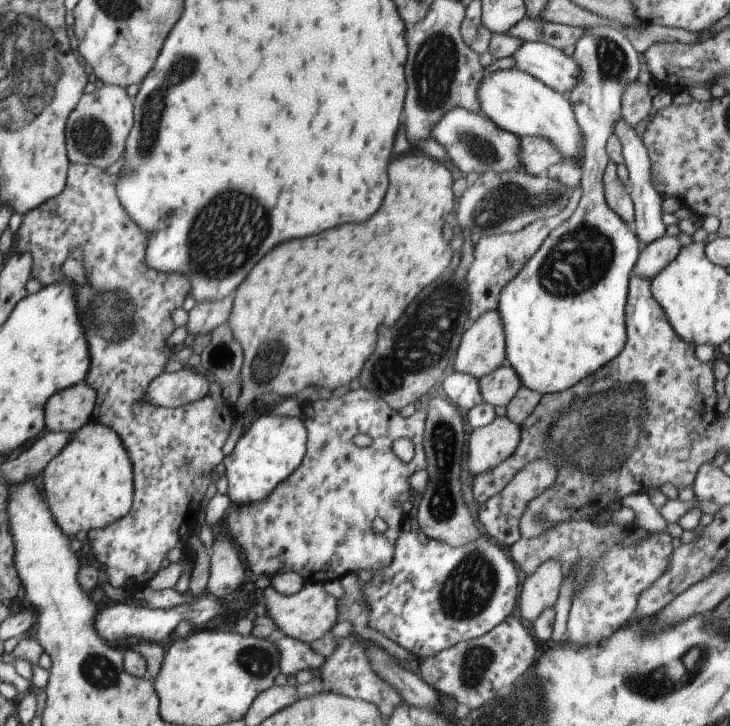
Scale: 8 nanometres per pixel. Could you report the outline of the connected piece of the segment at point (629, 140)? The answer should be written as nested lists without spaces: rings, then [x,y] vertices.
[[[620,117],[613,124],[613,133],[622,145],[623,163],[629,172],[629,181],[632,182],[632,188],[629,191],[630,198],[634,205],[634,222],[636,227],[636,236],[640,242],[649,245],[651,242],[661,239],[666,234],[666,226],[662,221],[663,199],[661,194],[654,188],[651,179],[651,160],[644,146],[643,140],[636,133],[636,129],[630,126],[624,117]]]

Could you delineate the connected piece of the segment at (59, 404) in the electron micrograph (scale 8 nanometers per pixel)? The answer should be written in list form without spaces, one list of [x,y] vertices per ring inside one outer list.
[[[84,381],[53,394],[46,409],[46,426],[52,433],[76,433],[94,412],[96,391]]]

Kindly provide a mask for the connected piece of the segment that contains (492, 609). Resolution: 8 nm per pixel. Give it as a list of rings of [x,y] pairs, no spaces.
[[[417,527],[410,532],[402,530],[395,542],[392,562],[372,572],[370,581],[360,584],[368,604],[368,626],[420,659],[437,655],[459,642],[480,638],[514,612],[518,572],[512,562],[488,534],[455,547],[427,537]]]

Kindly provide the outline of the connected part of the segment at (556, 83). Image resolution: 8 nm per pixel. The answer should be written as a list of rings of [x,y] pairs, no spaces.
[[[525,41],[512,57],[516,61],[515,67],[518,70],[531,74],[534,78],[541,80],[546,86],[565,95],[577,85],[581,75],[581,70],[574,57],[567,56],[562,49],[550,46],[550,44]]]

